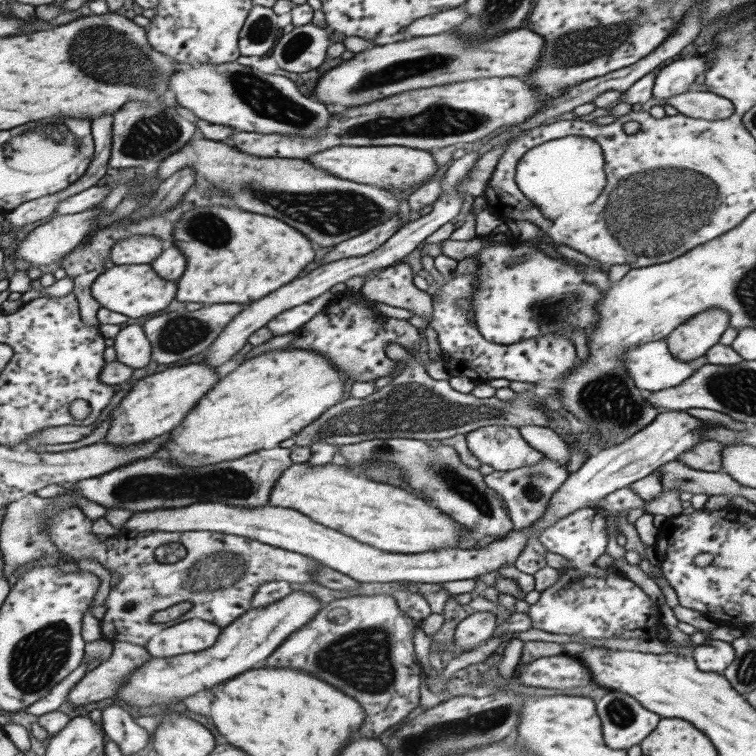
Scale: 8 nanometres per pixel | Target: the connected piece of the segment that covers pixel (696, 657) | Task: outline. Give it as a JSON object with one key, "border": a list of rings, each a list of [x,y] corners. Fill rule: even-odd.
{"border":[[[708,639],[703,645],[694,646],[690,656],[701,672],[721,673],[733,662],[734,650],[728,642]]]}

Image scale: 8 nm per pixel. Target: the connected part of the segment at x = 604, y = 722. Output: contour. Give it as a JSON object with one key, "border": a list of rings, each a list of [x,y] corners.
{"border":[[[609,691],[594,702],[605,746],[627,750],[639,744],[655,728],[660,716],[645,710],[622,692]]]}

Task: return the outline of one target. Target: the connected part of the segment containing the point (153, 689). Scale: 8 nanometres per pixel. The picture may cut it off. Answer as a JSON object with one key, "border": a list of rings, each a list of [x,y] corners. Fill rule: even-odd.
{"border":[[[291,591],[285,598],[267,604],[267,606],[249,608],[242,616],[230,622],[226,627],[221,628],[219,636],[217,636],[217,640],[215,640],[215,644],[211,646],[211,650],[205,648],[205,650],[195,652],[195,654],[185,653],[177,656],[168,656],[167,658],[150,656],[150,659],[144,662],[140,668],[136,668],[134,672],[130,672],[128,679],[112,698],[114,700],[116,696],[117,698],[121,698],[125,704],[134,704],[137,706],[165,704],[176,699],[180,706],[181,700],[184,700],[186,696],[195,695],[196,692],[203,690],[203,688],[221,684],[223,680],[229,680],[229,678],[237,676],[239,672],[245,672],[245,670],[253,668],[255,662],[265,660],[294,630],[307,624],[307,622],[317,614],[317,611],[322,605],[323,604],[317,601],[317,598],[314,598],[307,592]]]}

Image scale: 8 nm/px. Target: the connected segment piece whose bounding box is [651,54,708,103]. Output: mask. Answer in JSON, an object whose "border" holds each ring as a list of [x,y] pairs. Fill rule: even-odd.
{"border":[[[693,55],[685,59],[676,59],[662,67],[653,81],[651,96],[665,102],[667,98],[677,96],[690,88],[693,80],[704,74],[708,62],[701,55]]]}

